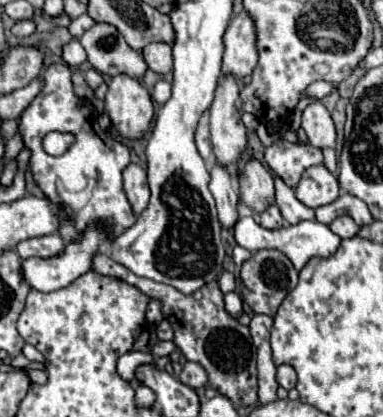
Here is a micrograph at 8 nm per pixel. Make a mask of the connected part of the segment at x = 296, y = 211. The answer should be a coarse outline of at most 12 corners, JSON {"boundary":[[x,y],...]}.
{"boundary":[[275,178],[275,198],[289,224],[315,220],[315,210],[295,198],[295,190]]}

